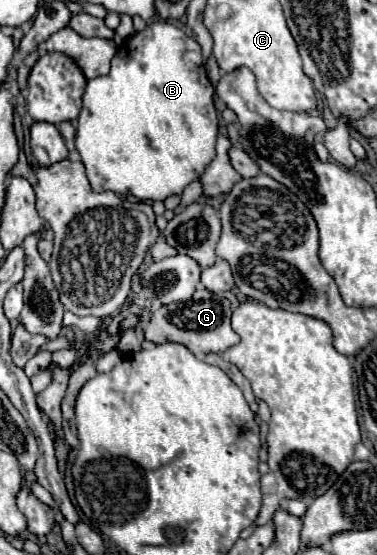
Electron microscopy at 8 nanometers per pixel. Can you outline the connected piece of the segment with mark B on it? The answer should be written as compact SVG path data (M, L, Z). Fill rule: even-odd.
M157 20L143 32L129 38L113 56L109 74L87 80L83 94L75 148L81 154L81 162L85 164L93 190L111 190L115 194L135 196L149 202L165 200L173 194L181 196L183 190L197 180L215 158L219 114L213 94L215 88L207 78L201 46L175 24Z

